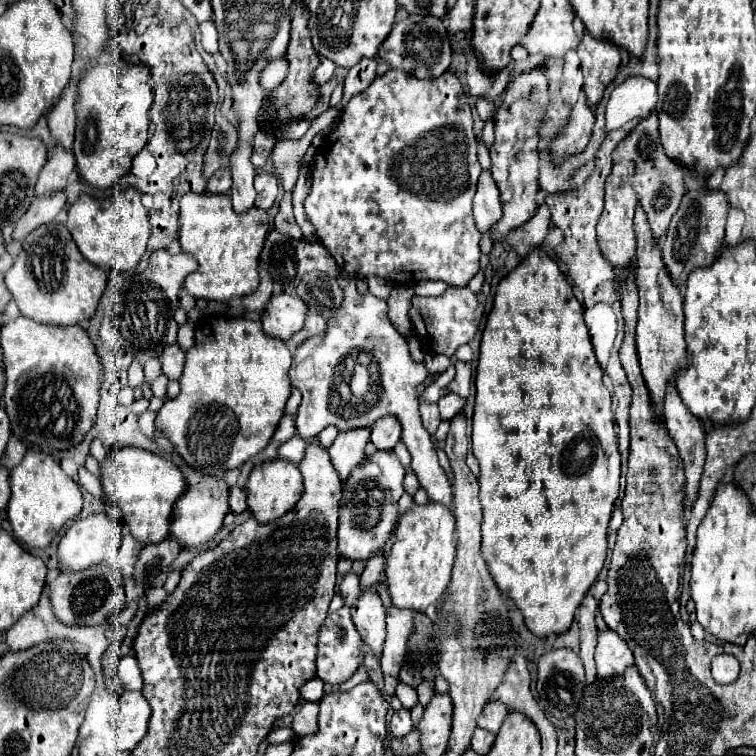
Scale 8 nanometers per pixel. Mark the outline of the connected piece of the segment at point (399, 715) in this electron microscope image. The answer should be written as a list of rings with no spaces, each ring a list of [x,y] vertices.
[[[400,709],[392,715],[392,719],[390,719],[390,735],[392,737],[404,737],[412,729],[414,729],[414,725],[410,721],[410,711],[408,709]]]

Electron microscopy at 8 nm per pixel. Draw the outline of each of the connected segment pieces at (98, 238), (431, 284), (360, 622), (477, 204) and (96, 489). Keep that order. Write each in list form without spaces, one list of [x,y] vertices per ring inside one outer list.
[[[125,189],[112,198],[94,199],[82,195],[70,209],[66,227],[72,233],[80,253],[92,263],[106,271],[122,273],[130,271],[138,265],[146,251],[146,243],[152,233],[152,225],[148,221],[148,211],[142,207],[140,193],[136,189]]]
[[[420,281],[416,285],[416,293],[422,293],[422,295],[440,295],[446,289],[448,289],[448,285],[442,281]]]
[[[362,591],[362,595],[352,605],[352,621],[362,635],[362,641],[374,651],[380,651],[386,637],[386,615],[382,599],[376,591]]]
[[[484,171],[478,181],[478,191],[474,197],[474,219],[478,225],[478,231],[486,237],[490,237],[490,227],[500,217],[502,205],[500,205],[500,191],[496,189],[496,183],[492,181],[492,175]]]
[[[80,469],[78,471],[78,475],[80,475],[80,485],[90,493],[90,495],[94,495],[96,499],[100,499],[100,487],[102,487],[102,481],[98,479],[98,477],[94,477],[88,469]]]

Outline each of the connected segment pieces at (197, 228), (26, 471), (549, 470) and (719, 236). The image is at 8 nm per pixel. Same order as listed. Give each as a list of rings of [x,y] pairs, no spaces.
[[[186,193],[180,201],[180,243],[184,253],[192,253],[198,259],[198,269],[184,281],[184,289],[196,299],[206,301],[230,301],[252,293],[258,283],[258,257],[268,233],[268,213],[260,209],[248,209],[248,213],[236,215],[228,195],[212,193]]]
[[[28,451],[20,465],[10,469],[10,501],[6,507],[14,537],[29,549],[44,549],[58,531],[82,509],[80,487],[62,471],[50,455]]]
[[[534,249],[528,259],[524,259],[512,273],[508,273],[496,289],[494,307],[488,315],[486,329],[480,345],[480,361],[476,375],[476,407],[474,407],[474,425],[472,425],[472,451],[480,461],[480,503],[484,511],[482,521],[482,549],[484,559],[488,561],[488,569],[496,581],[496,585],[514,601],[514,605],[522,611],[526,627],[536,637],[560,635],[566,633],[572,625],[574,613],[588,593],[590,585],[596,581],[600,569],[606,561],[606,533],[614,503],[618,499],[620,489],[620,453],[618,439],[614,433],[614,415],[612,415],[612,395],[604,385],[604,373],[596,361],[588,327],[584,323],[582,305],[572,293],[572,285],[566,275],[560,271],[558,263],[548,257],[542,249]]]
[[[692,191],[684,195],[680,209],[676,211],[676,217],[672,219],[672,225],[660,245],[664,265],[674,283],[684,283],[694,269],[710,267],[716,261],[720,249],[724,247],[724,227],[728,209],[730,205],[724,193]]]

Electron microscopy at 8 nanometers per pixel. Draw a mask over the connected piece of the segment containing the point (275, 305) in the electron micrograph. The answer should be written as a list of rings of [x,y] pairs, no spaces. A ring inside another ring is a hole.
[[[288,293],[274,295],[262,313],[264,333],[268,337],[286,341],[296,331],[302,329],[302,325],[306,321],[306,313],[308,313],[308,307],[304,305],[304,301],[300,297],[288,295]]]

